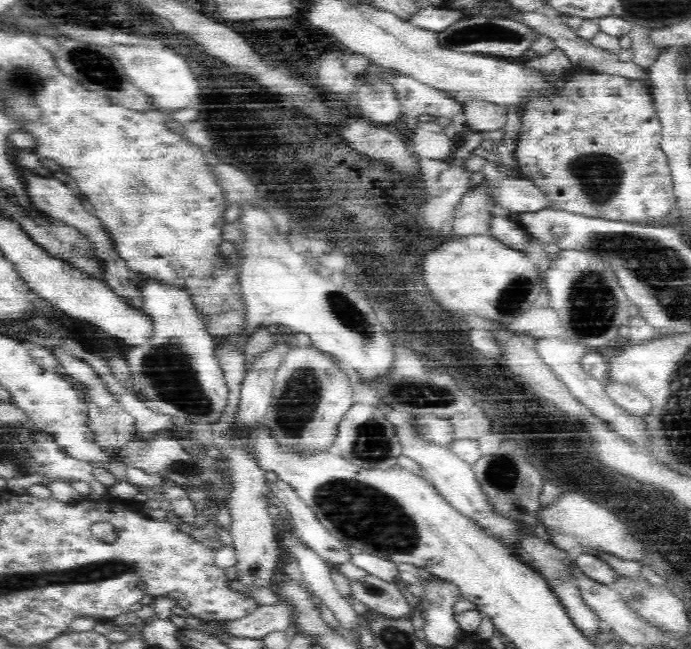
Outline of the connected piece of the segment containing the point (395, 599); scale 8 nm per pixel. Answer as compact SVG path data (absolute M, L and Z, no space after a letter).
M369 576L364 583L352 583L351 591L359 602L373 610L380 610L387 616L409 619L416 614L398 587L372 576Z

